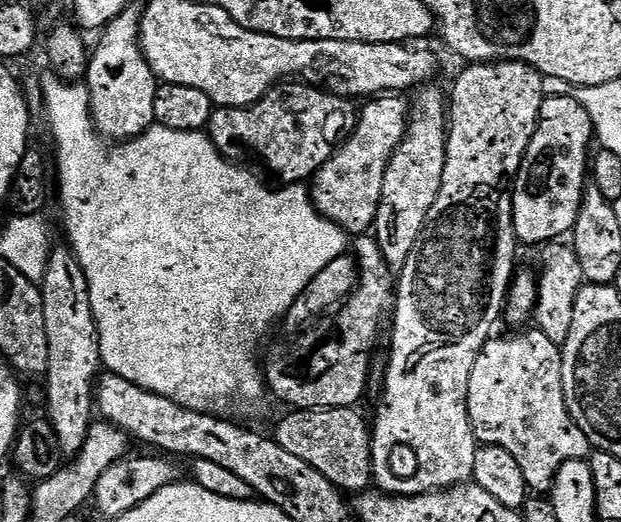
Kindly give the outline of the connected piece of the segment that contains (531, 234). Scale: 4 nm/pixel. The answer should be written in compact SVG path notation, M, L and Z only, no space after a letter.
M549 96L542 102L540 121L536 123L534 138L524 155L512 185L512 221L516 239L521 245L543 246L549 242L567 237L578 218L578 210L584 201L586 185L590 180L590 154L588 147L594 144L594 133L590 114L574 98L554 98Z

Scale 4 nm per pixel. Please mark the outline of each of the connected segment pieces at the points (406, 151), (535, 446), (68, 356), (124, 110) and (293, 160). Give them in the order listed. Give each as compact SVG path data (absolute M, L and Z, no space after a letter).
M433 86L415 89L410 100L408 128L389 158L382 178L382 198L376 211L374 235L393 273L399 274L406 266L406 258L420 241L430 206L438 198L442 186L442 170L446 166L449 117L446 115L446 96Z
M520 330L517 336L508 336L505 340L496 340L490 338L484 343L484 348L478 354L478 358L474 362L474 370L470 370L470 386L468 387L468 417L472 423L472 433L475 434L477 441L481 445L493 444L502 450L507 450L511 456L518 462L522 474L526 478L529 489L536 494L551 493L552 483L558 474L558 470L562 470L562 466L566 462L574 462L575 460L588 460L594 449L591 442L586 438L586 434L582 434L582 430L574 422L574 418L570 418L570 412L566 406L566 398L562 390L562 348L561 345L550 342L550 338L546 338L546 334L542 334L538 330L532 332L524 332L528 330Z
M71 247L56 248L47 253L46 263L42 268L42 279L39 281L42 294L42 315L46 317L46 342L50 350L48 359L48 412L55 433L59 436L59 446L65 458L71 458L82 450L82 442L86 442L86 434L94 423L94 385L101 375L100 335L94 318L94 310L90 306L90 286L86 282L86 274L74 255Z
M129 3L122 14L118 14L118 18L110 21L99 33L100 41L96 49L91 49L88 58L86 87L92 121L96 131L108 142L132 140L156 124L154 94L158 81L140 48L141 15L141 5Z
M281 82L275 84L258 102L245 108L217 107L213 111L206 129L206 135L229 162L257 160L268 172L280 179L281 185L304 184L311 181L322 165L332 157L334 149L356 127L358 108L349 97L335 96L323 88L303 82Z

